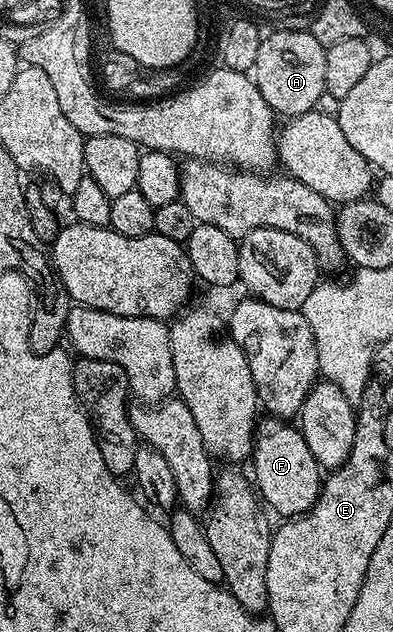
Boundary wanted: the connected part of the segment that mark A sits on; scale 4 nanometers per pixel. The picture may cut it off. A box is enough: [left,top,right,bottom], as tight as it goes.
[251,28,327,116]

